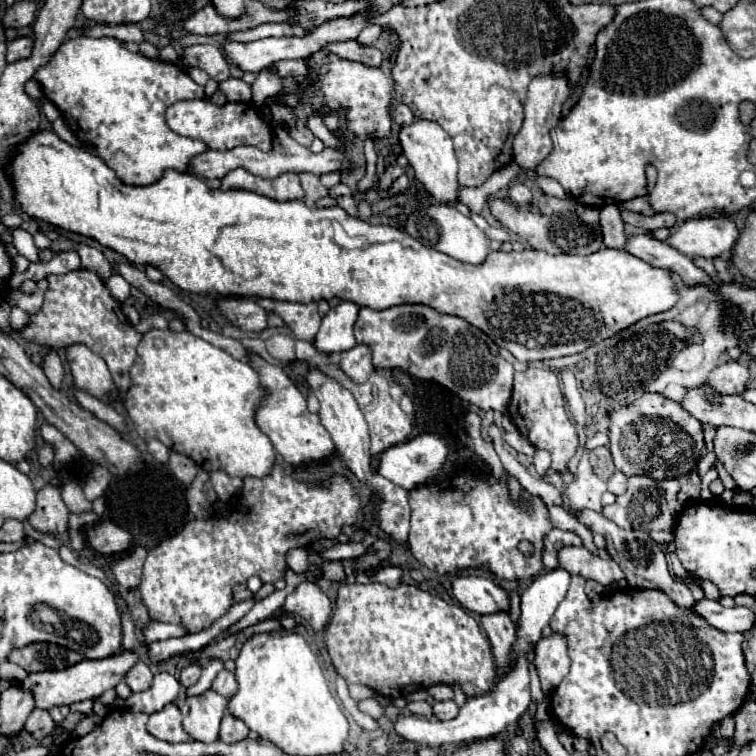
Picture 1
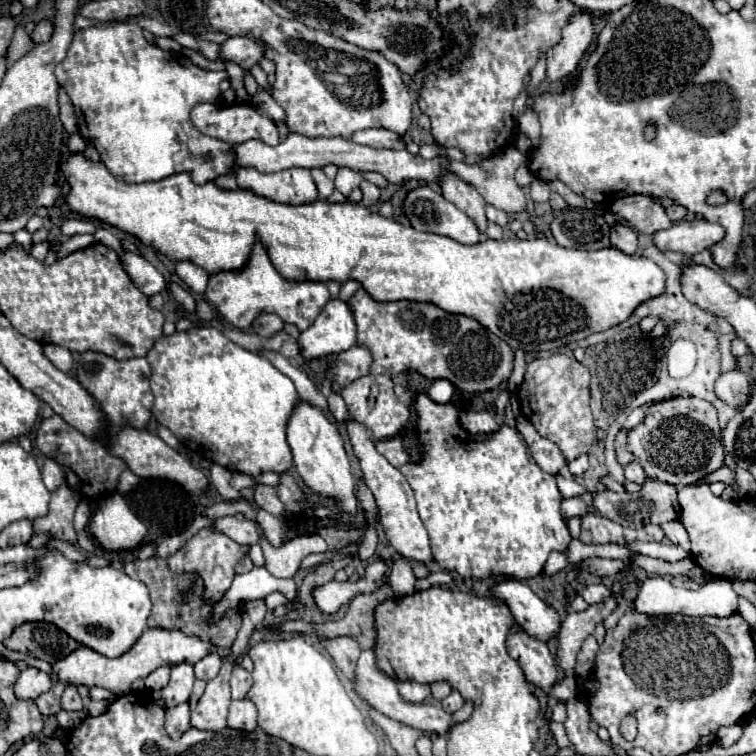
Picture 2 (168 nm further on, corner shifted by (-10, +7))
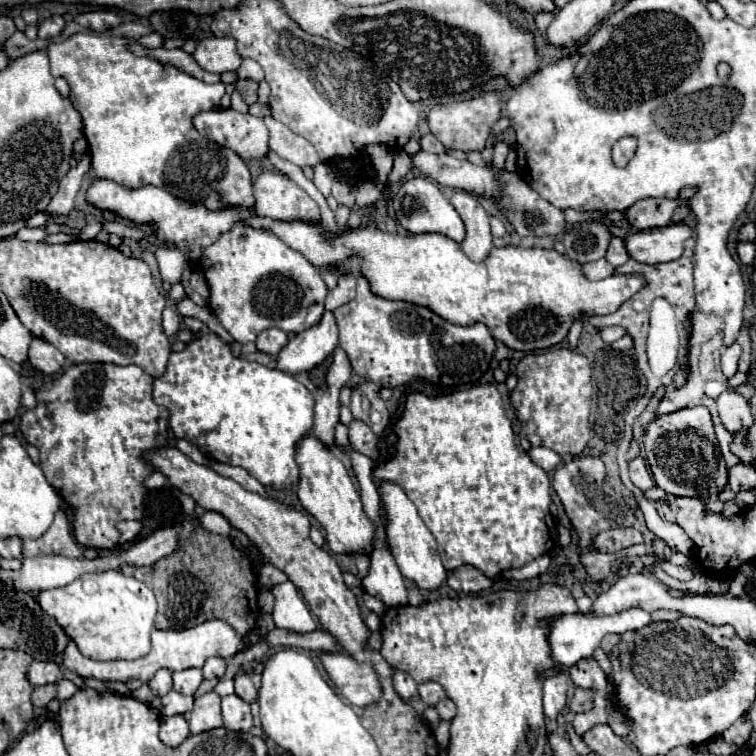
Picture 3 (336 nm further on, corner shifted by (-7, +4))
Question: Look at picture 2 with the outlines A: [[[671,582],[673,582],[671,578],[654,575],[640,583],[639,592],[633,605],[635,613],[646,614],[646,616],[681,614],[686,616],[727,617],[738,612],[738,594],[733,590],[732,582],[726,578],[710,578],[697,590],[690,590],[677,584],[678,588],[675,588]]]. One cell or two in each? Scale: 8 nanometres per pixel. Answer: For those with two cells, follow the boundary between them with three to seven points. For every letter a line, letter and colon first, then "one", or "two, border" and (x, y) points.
A: one

